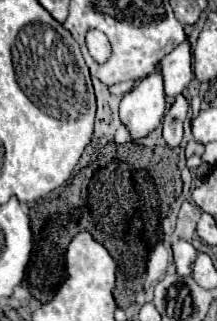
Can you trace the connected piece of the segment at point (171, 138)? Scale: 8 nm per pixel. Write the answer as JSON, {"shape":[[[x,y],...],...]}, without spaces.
{"shape":[[[177,96],[173,106],[163,118],[163,140],[169,148],[177,148],[183,138],[183,122],[187,118],[187,100],[183,96]]]}

